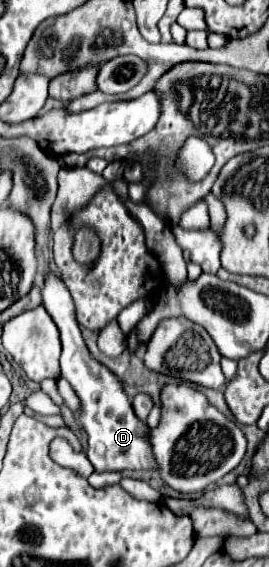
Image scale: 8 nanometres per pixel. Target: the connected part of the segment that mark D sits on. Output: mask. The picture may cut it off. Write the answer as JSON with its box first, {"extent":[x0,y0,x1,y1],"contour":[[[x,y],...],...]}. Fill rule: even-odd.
{"extent":[42,270,156,472],"contour":[[[52,270],[44,278],[42,288],[42,304],[48,310],[48,314],[54,318],[60,338],[62,338],[62,356],[60,356],[60,368],[62,378],[66,378],[78,398],[82,400],[82,410],[78,412],[78,420],[88,432],[88,460],[92,462],[96,472],[122,472],[122,470],[144,470],[144,468],[156,468],[156,462],[152,458],[152,450],[148,446],[148,426],[136,418],[128,394],[122,390],[122,384],[116,380],[116,376],[96,362],[88,348],[84,346],[80,326],[76,322],[74,314],[74,302],[64,288],[64,282],[60,276],[56,276]]]}

